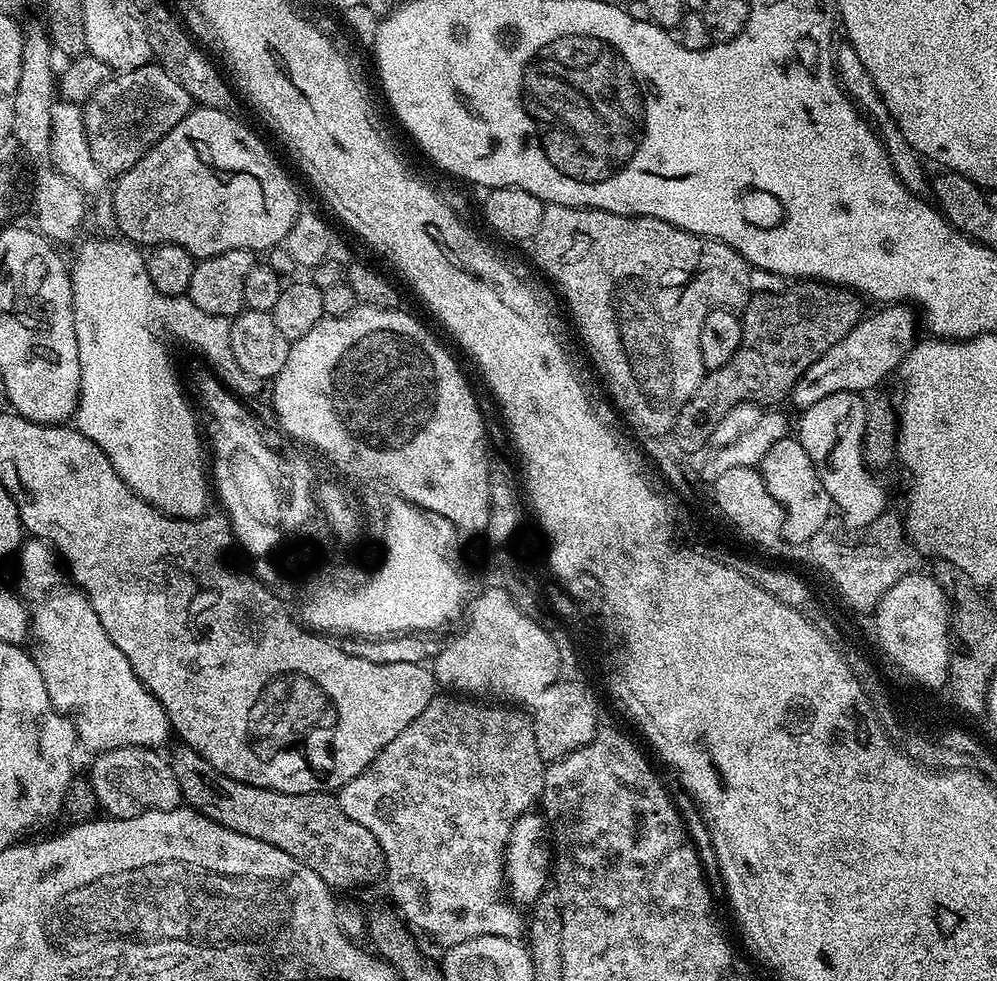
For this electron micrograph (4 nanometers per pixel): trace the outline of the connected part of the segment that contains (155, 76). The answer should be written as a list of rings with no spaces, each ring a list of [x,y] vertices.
[[[150,62],[133,72],[122,72],[113,75],[83,105],[84,125],[86,126],[86,142],[90,142],[90,155],[94,158],[94,166],[102,170],[109,178],[119,178],[123,172],[130,170],[138,159],[138,153],[143,154],[153,144],[163,138],[186,114],[191,112],[194,103],[190,94],[186,92],[174,79],[170,78],[156,62]]]

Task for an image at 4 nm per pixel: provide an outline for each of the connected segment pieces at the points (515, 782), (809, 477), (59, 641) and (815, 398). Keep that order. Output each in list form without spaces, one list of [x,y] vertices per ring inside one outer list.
[[[437,694],[428,703],[426,710],[422,710],[422,714],[418,714],[418,718],[414,718],[414,722],[406,726],[406,730],[402,730],[397,738],[383,747],[366,772],[360,774],[358,778],[352,778],[339,789],[336,799],[340,809],[348,818],[364,826],[378,840],[384,856],[384,880],[388,882],[388,890],[395,902],[393,905],[404,922],[417,933],[425,932],[434,943],[441,944],[441,949],[444,950],[458,946],[462,942],[470,942],[470,938],[483,936],[501,936],[520,940],[526,932],[526,920],[525,917],[520,917],[521,909],[515,903],[509,902],[502,891],[504,851],[514,822],[519,816],[525,816],[537,807],[544,789],[545,767],[546,761],[539,756],[538,742],[535,741],[533,717],[527,711],[517,710],[512,706],[485,706],[468,698],[457,698],[452,694]]]
[[[787,434],[761,458],[758,471],[766,482],[766,490],[770,490],[770,494],[774,494],[774,498],[784,507],[784,540],[800,546],[808,545],[810,538],[826,527],[828,515],[834,512],[830,494],[820,487],[820,479],[816,476],[814,462],[810,462],[810,454],[806,454],[799,439]]]
[[[28,538],[20,545],[19,556],[18,595],[28,610],[30,640],[36,643],[34,659],[42,674],[42,682],[46,682],[46,694],[50,694],[50,702],[61,716],[71,720],[77,741],[83,747],[85,744],[93,748],[96,754],[119,748],[163,749],[168,736],[173,735],[172,724],[164,707],[148,693],[144,683],[134,674],[126,654],[114,646],[110,634],[106,634],[102,622],[98,622],[98,614],[94,614],[94,606],[90,606],[88,595],[62,571],[57,553],[45,541]]]
[[[904,302],[889,304],[879,310],[881,312],[873,316],[865,315],[859,324],[853,326],[850,334],[842,338],[842,342],[830,346],[830,350],[826,350],[826,354],[822,354],[822,358],[818,358],[818,362],[814,362],[814,366],[810,366],[802,378],[798,378],[790,393],[790,401],[796,410],[814,406],[814,402],[822,402],[822,398],[830,398],[830,394],[865,394],[899,369],[906,354],[910,354],[913,344],[918,340],[917,313]]]

